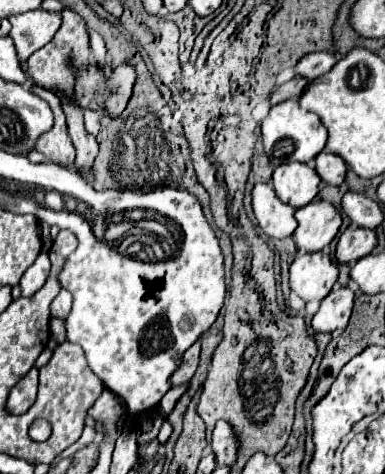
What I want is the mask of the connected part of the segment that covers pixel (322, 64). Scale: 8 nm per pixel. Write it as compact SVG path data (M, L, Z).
M313 52L301 58L301 62L295 66L295 74L315 80L317 76L327 74L335 62L337 62L337 56L333 52Z

